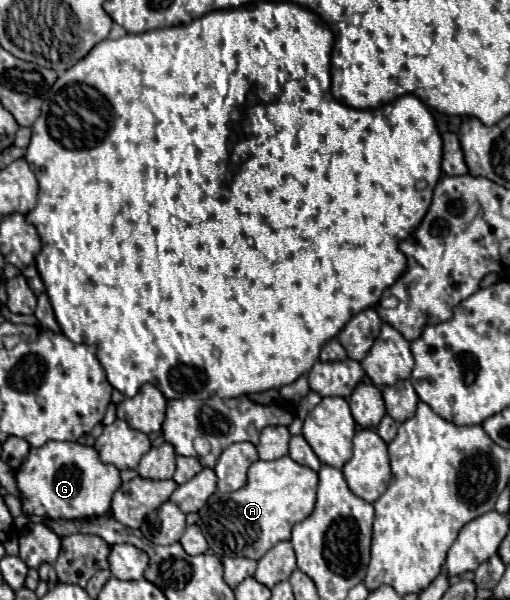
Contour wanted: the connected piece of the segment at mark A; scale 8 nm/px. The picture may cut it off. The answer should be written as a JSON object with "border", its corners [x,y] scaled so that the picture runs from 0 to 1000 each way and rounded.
{"border":[[[567,760],[531,767],[531,770],[504,767],[492,773],[492,780],[484,787],[484,807],[473,817],[453,820],[453,823],[422,820],[406,833],[406,840],[390,850],[386,877],[398,883],[406,907],[410,907],[410,917],[422,927],[429,927],[429,930],[476,927],[476,930],[508,933],[543,903],[571,897],[575,873],[590,870],[594,863],[602,863],[610,857],[610,850],[618,843],[618,823],[622,823],[622,787],[614,787],[610,780],[598,780],[582,770],[575,770]]]}

